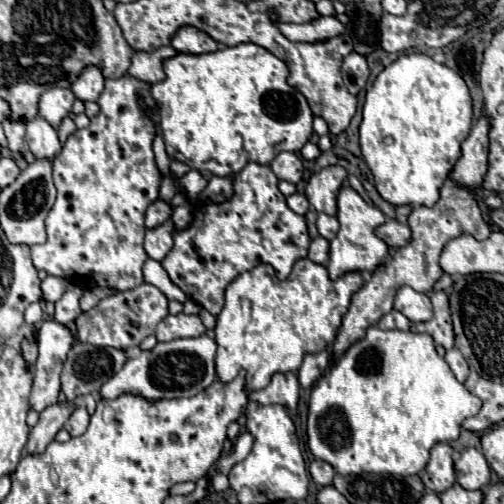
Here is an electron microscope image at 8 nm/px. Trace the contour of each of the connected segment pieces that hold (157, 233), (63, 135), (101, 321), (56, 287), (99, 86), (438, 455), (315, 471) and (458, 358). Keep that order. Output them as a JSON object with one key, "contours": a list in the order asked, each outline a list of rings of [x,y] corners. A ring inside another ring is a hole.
{"contours":[[[[165,222],[153,230],[147,228],[145,232],[145,252],[153,260],[163,260],[165,254],[173,248],[173,236],[175,236],[175,226],[173,222]]],[[[65,116],[63,122],[61,122],[61,126],[57,128],[57,134],[59,134],[59,138],[61,138],[61,144],[65,144],[65,140],[67,140],[73,132],[75,132],[75,124],[73,124],[71,116]]],[[[143,282],[133,290],[117,292],[113,296],[103,298],[95,308],[83,312],[75,320],[77,338],[93,346],[113,346],[113,348],[129,350],[131,346],[139,346],[139,342],[149,334],[155,334],[157,324],[169,314],[167,302],[169,300],[165,298],[165,294],[147,282]]],[[[47,276],[41,284],[41,290],[43,290],[43,300],[51,300],[51,302],[57,302],[63,292],[67,288],[67,280],[65,278],[57,278],[57,276]]],[[[85,66],[85,70],[77,78],[77,82],[73,82],[71,90],[79,100],[95,102],[103,90],[103,84],[105,84],[105,78],[103,78],[101,70],[97,66]]],[[[435,444],[431,448],[431,458],[425,470],[419,472],[419,478],[423,480],[423,484],[437,494],[445,492],[455,484],[451,454],[453,454],[453,448],[449,444]]],[[[313,460],[309,466],[309,472],[311,472],[311,478],[315,480],[315,484],[319,484],[319,486],[329,486],[335,476],[333,466],[323,460]]],[[[457,348],[447,350],[447,354],[445,354],[445,362],[447,362],[447,364],[449,364],[449,368],[453,370],[455,378],[457,378],[459,382],[465,382],[469,368],[467,368],[467,362],[465,362],[463,354],[461,354]]]]}

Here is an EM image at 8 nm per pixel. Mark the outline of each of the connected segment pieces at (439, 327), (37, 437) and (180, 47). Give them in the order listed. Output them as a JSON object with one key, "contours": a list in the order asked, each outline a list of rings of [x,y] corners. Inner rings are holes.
{"contours":[[[[433,292],[431,294],[433,302],[433,318],[427,322],[417,322],[411,324],[411,332],[425,332],[433,336],[435,344],[441,344],[445,350],[453,346],[453,326],[451,326],[451,316],[449,316],[449,302],[445,292]]],[[[65,402],[65,404],[53,404],[49,408],[45,408],[41,412],[39,422],[31,428],[29,432],[29,440],[25,446],[27,454],[43,454],[47,444],[55,440],[55,434],[63,428],[63,424],[67,422],[69,414],[73,412],[75,404],[73,402]]],[[[181,26],[181,30],[177,30],[177,34],[173,36],[171,46],[177,52],[185,54],[205,54],[205,52],[215,52],[219,48],[219,44],[209,34],[197,30],[195,26]]]]}

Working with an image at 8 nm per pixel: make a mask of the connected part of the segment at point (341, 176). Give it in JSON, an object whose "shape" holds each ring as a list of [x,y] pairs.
{"shape":[[[329,166],[329,168],[323,168],[321,172],[315,172],[305,186],[305,196],[309,204],[317,212],[335,216],[337,192],[343,186],[345,178],[347,178],[347,172],[341,166]]]}

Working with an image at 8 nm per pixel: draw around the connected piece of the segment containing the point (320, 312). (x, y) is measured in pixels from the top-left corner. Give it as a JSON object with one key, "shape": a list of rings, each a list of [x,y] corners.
{"shape":[[[309,258],[295,262],[289,278],[279,280],[269,264],[259,264],[253,270],[243,272],[225,292],[225,308],[217,316],[215,340],[217,340],[217,378],[229,382],[237,376],[239,368],[247,370],[247,390],[265,388],[275,372],[297,372],[303,356],[327,350],[337,336],[341,318],[349,308],[351,296],[363,286],[361,272],[347,272],[337,280],[329,278],[323,264],[315,264]]]}

